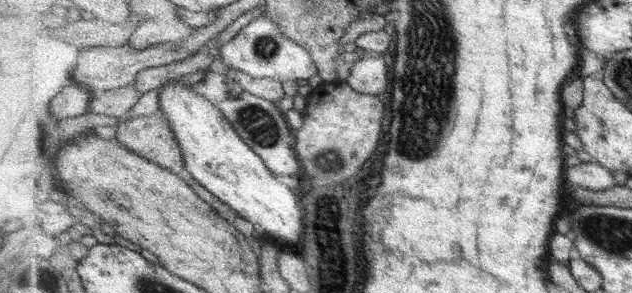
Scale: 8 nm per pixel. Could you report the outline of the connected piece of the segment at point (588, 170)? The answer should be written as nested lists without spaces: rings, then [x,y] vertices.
[[[583,162],[578,166],[569,167],[567,175],[571,185],[593,191],[607,190],[615,183],[613,172],[601,163]]]

